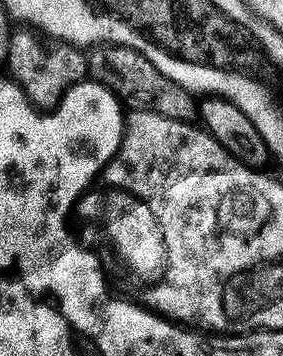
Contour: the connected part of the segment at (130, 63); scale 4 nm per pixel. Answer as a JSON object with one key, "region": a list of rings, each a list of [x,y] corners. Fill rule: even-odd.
{"region":[[[98,44],[90,47],[87,52],[87,72],[96,83],[111,90],[129,112],[158,112],[172,120],[192,121],[195,116],[195,104],[192,104],[188,88],[181,88],[171,78],[167,78],[143,54],[131,50],[122,44]]]}

